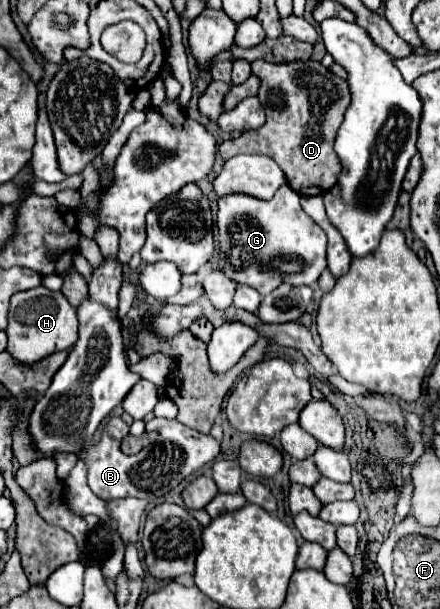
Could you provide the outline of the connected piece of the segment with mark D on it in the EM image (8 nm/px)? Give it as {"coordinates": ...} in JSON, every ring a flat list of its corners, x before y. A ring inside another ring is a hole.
{"coordinates":[[259,59,251,63,251,71,261,81,257,97,267,109,267,123,255,131,241,133,237,139,223,141,217,147,219,157,227,161,239,153,267,155,281,167,291,189,303,197,321,195,331,189,341,171,333,141,351,101,347,81,313,59,289,63,267,63]]}

